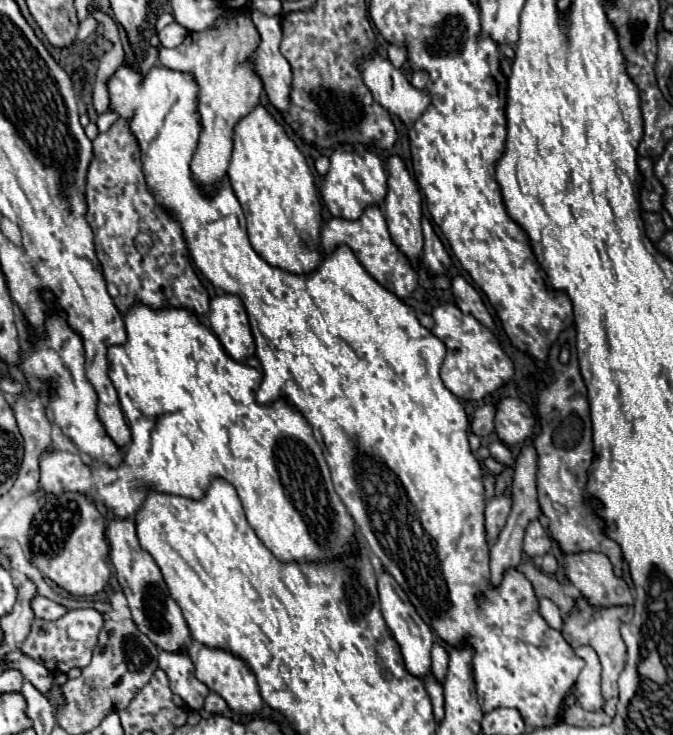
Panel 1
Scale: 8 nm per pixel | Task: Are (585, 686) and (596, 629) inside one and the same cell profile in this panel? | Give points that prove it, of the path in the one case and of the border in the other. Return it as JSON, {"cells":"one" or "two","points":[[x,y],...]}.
{"cells":"two","points":[[573,648],[581,646],[590,646],[597,653],[602,668],[600,675],[600,687],[603,698],[606,701]]}

